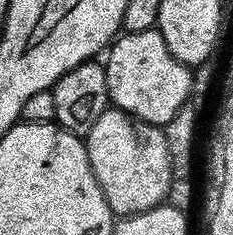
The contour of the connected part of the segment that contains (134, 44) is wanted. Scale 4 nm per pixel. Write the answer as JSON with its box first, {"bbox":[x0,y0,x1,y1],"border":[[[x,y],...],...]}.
{"bbox":[104,29,193,125],"border":[[[156,29],[151,31],[144,31],[143,33],[125,33],[120,37],[114,38],[112,40],[111,46],[108,48],[107,56],[109,55],[109,59],[106,58],[104,60],[105,72],[107,73],[107,89],[109,90],[109,101],[110,104],[118,111],[125,111],[128,115],[134,115],[136,119],[141,119],[145,123],[155,123],[158,125],[164,125],[171,121],[173,117],[175,117],[175,113],[179,111],[179,109],[188,104],[190,102],[191,97],[189,97],[189,90],[193,87],[193,75],[188,66],[186,64],[181,63],[176,57],[171,53],[171,49],[167,49],[167,41],[163,41],[163,33]]]}

